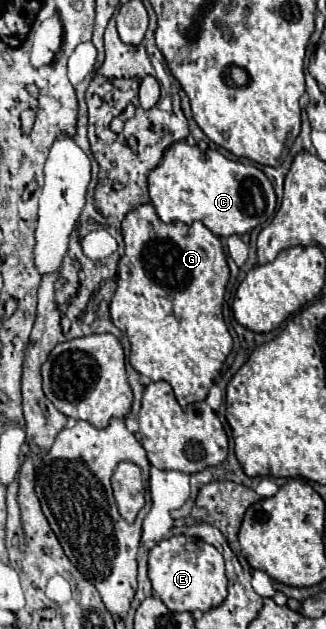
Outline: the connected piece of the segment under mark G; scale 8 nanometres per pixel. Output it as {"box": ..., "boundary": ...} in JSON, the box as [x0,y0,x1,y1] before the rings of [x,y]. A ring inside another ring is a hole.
{"box":[110,204,232,406],"boundary":[[[152,204],[132,210],[122,222],[122,234],[126,252],[118,262],[118,286],[110,302],[110,316],[114,326],[130,340],[130,364],[150,380],[166,380],[180,406],[200,402],[208,396],[216,374],[232,350],[232,336],[222,316],[224,292],[230,278],[222,244],[202,222],[192,226],[180,222],[164,224]]]}

